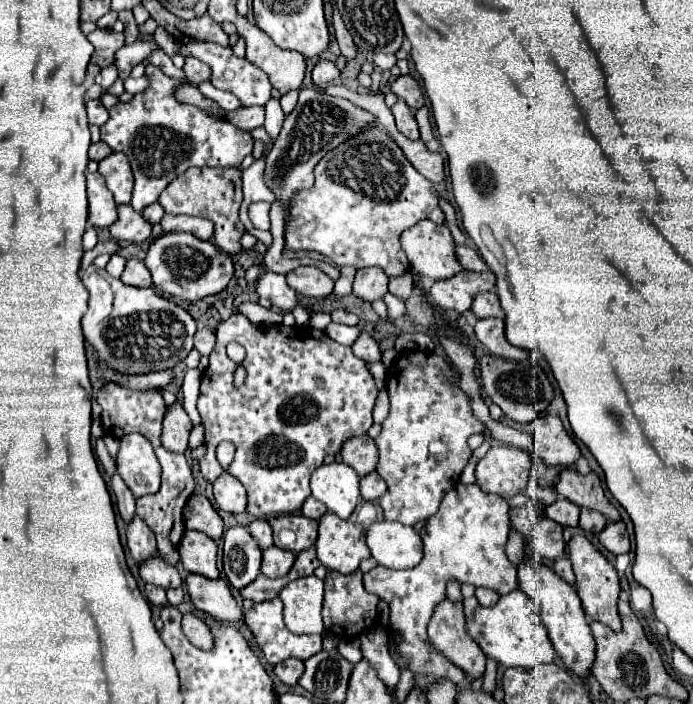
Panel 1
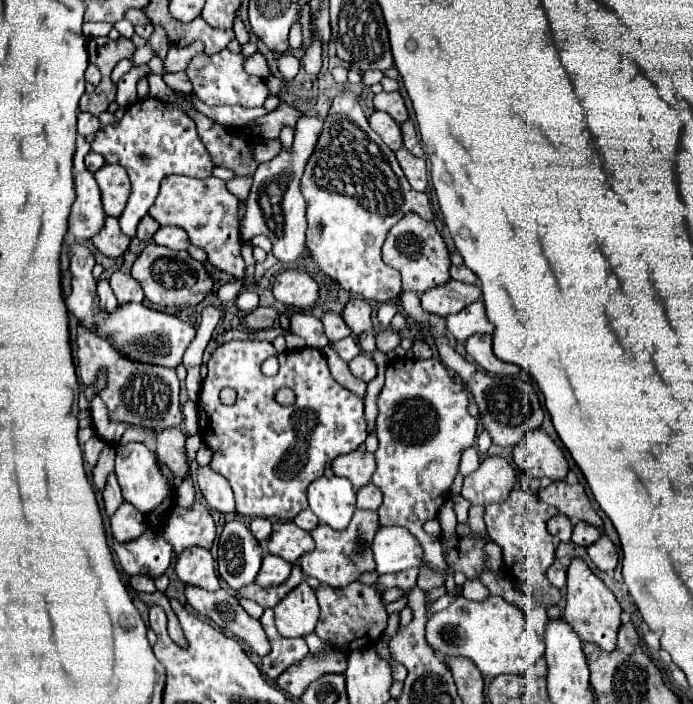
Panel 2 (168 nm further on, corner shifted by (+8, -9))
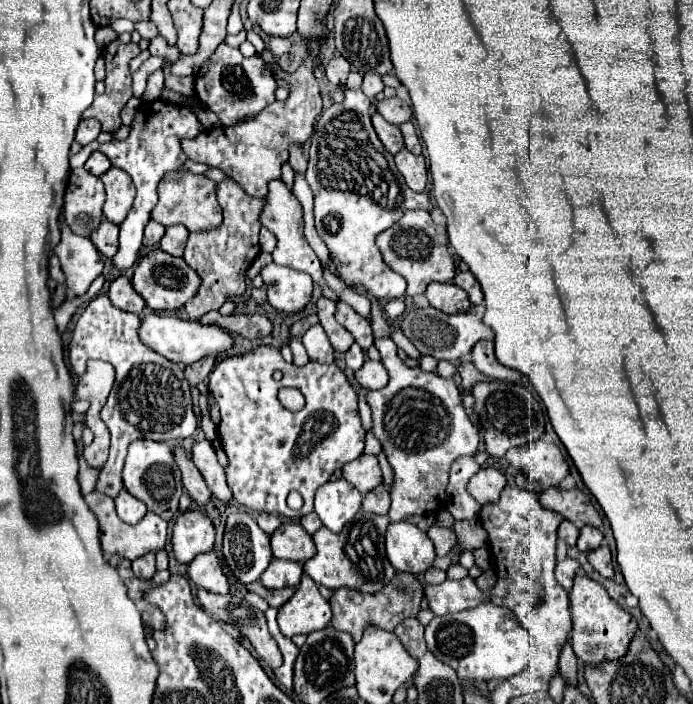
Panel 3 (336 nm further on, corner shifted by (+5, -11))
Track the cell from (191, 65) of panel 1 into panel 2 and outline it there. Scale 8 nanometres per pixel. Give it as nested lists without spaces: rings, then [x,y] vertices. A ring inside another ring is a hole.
[[[179,71],[179,73],[167,73],[163,75],[163,81],[171,87],[171,89],[179,89],[179,91],[185,91],[185,93],[191,93],[191,81],[187,77],[185,71]]]

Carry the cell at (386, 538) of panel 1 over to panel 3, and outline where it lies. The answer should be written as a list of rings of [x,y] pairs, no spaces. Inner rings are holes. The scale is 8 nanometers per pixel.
[[[396,521],[388,525],[386,531],[386,555],[392,567],[404,567],[396,571],[408,571],[412,575],[422,575],[434,563],[434,543],[424,531],[406,521]]]

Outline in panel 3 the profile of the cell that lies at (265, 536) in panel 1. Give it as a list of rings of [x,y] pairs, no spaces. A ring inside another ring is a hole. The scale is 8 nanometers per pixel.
[[[260,513],[260,515],[256,515],[256,521],[258,521],[258,525],[260,525],[268,535],[272,535],[272,533],[280,527],[280,517],[278,517],[278,515],[272,515],[272,513]]]

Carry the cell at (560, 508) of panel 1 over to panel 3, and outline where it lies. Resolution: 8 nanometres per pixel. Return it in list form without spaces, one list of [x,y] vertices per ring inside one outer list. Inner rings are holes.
[[[562,521],[562,525],[558,527],[558,537],[564,539],[568,545],[576,545],[578,539],[578,527],[570,521]]]

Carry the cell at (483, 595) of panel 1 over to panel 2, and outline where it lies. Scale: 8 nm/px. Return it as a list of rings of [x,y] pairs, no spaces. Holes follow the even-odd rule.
[[[467,579],[465,585],[463,585],[463,589],[461,589],[461,595],[467,597],[467,599],[473,599],[473,601],[483,601],[483,599],[487,599],[491,593],[489,593],[489,589],[487,589],[481,581],[477,581],[477,579]]]

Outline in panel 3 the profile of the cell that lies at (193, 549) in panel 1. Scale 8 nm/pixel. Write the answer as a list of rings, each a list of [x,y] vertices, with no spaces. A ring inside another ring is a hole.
[[[212,551],[198,555],[188,565],[188,575],[196,587],[202,587],[202,589],[208,589],[208,591],[220,593],[220,595],[230,593],[230,581],[222,571],[222,565],[220,565],[216,553],[212,553]]]

